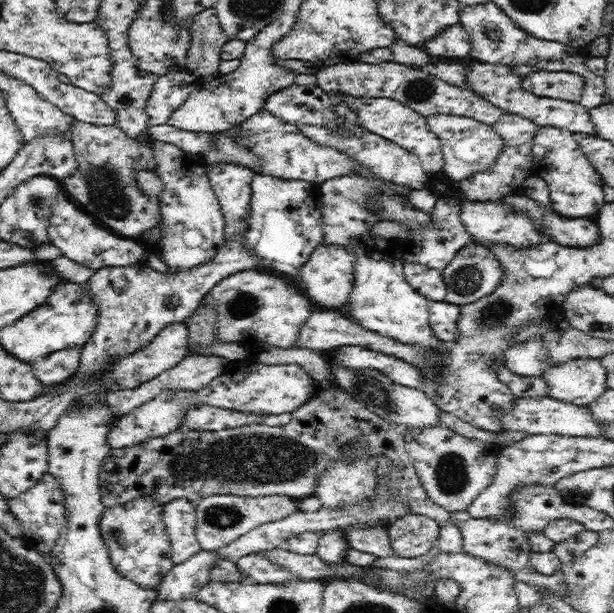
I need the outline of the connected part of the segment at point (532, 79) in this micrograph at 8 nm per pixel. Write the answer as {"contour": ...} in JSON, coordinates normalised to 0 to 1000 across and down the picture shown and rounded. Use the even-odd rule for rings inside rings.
{"contour":[[[876,114],[853,126],[853,139],[857,145],[881,158],[910,160],[922,166],[943,168],[951,132],[946,124],[927,116]]]}

